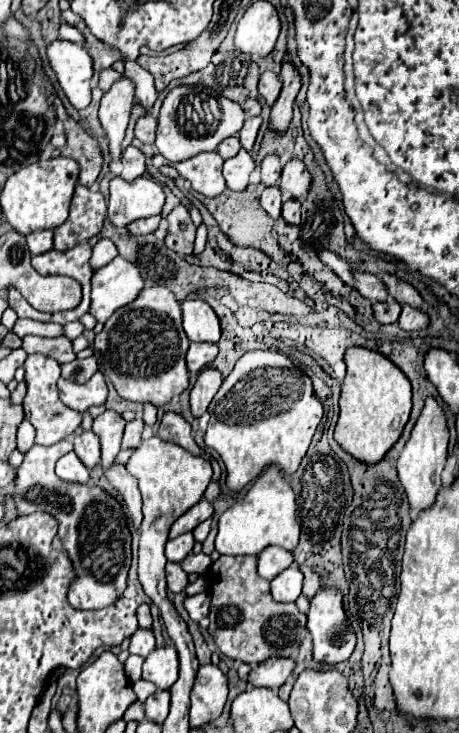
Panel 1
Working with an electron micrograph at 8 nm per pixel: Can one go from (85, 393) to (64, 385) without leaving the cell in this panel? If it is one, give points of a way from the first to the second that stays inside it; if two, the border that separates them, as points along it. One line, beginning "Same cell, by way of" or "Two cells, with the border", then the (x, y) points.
Same cell, by way of (75, 392)

